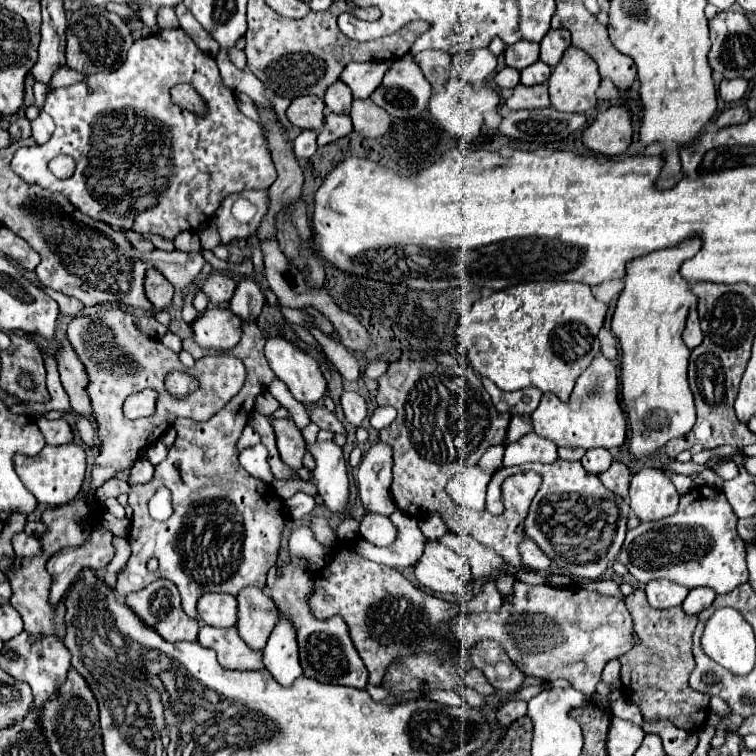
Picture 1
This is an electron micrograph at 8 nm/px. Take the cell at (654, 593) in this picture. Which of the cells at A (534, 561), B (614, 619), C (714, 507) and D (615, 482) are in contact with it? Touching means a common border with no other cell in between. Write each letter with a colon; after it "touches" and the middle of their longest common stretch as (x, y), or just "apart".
A: apart
B: apart
C: touches (671, 582)
D: apart

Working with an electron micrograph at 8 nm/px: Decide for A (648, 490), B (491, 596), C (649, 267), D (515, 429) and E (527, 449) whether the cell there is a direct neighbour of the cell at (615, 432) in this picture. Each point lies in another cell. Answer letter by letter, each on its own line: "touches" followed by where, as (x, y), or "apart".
A: apart
B: apart
C: touches (620, 401)
D: touches (532, 423)
E: touches (546, 438)

